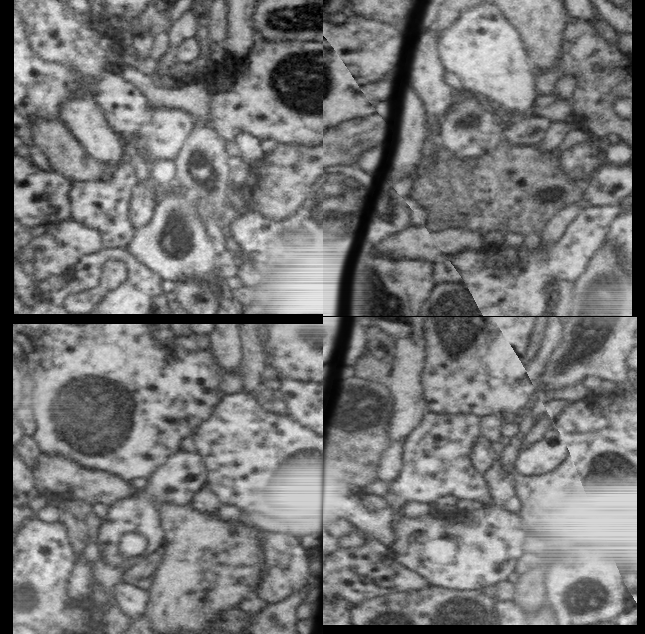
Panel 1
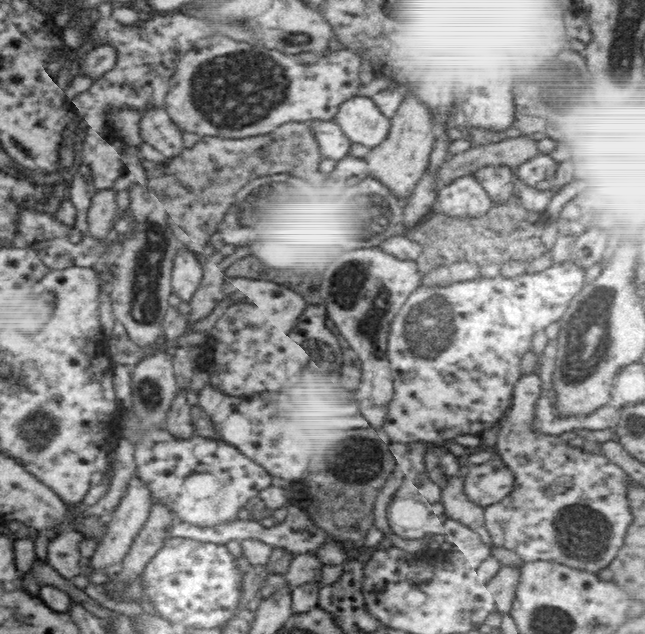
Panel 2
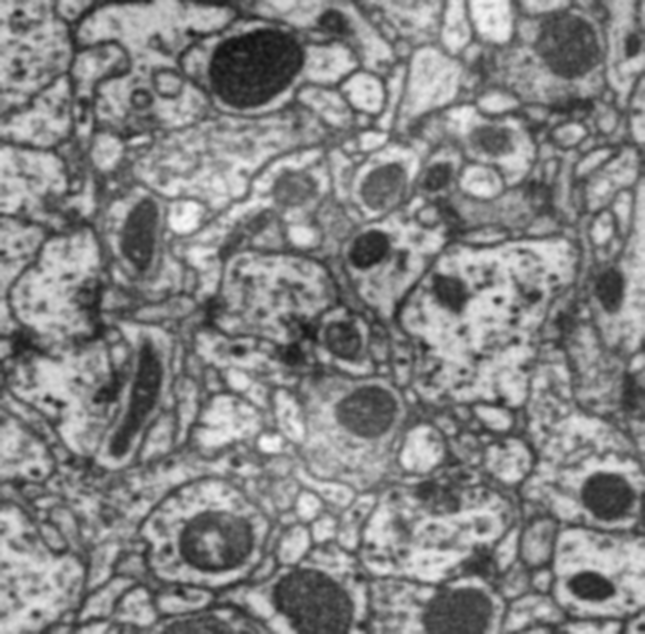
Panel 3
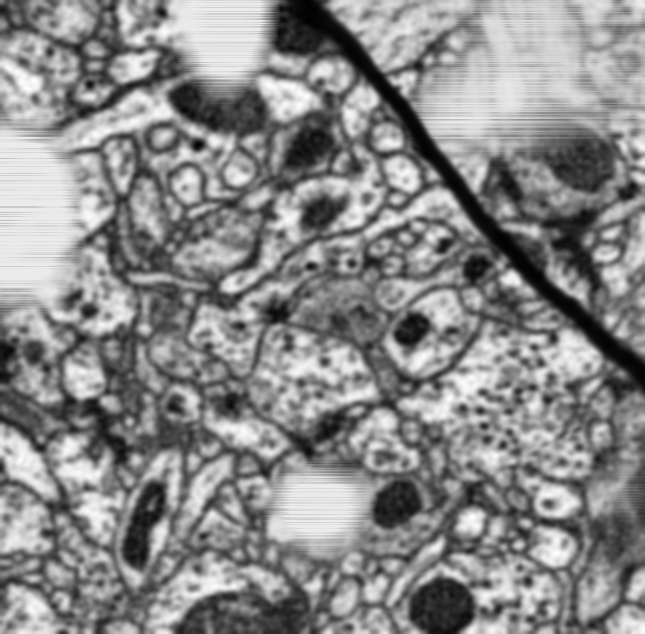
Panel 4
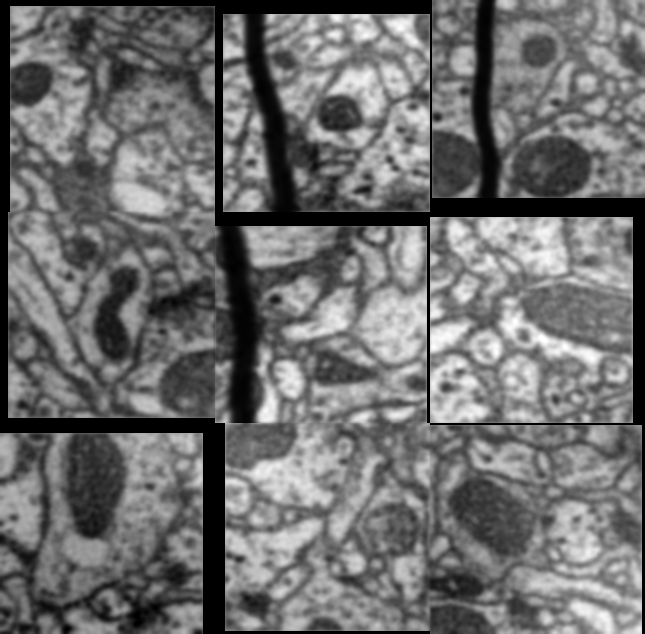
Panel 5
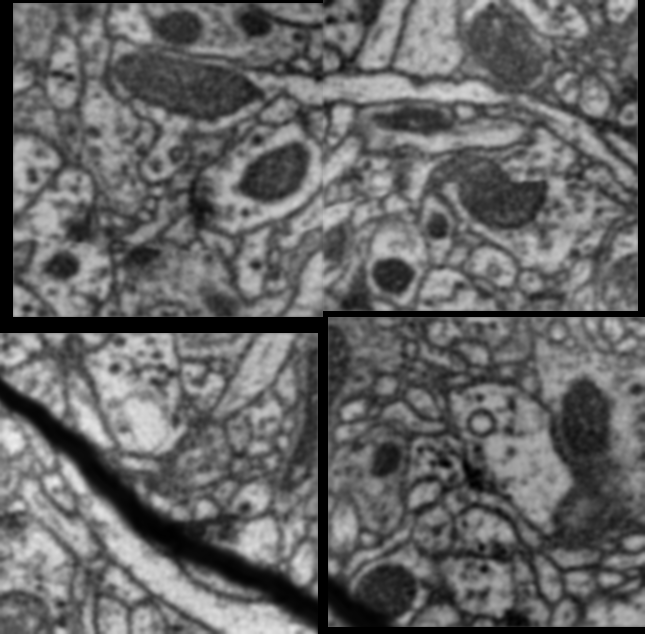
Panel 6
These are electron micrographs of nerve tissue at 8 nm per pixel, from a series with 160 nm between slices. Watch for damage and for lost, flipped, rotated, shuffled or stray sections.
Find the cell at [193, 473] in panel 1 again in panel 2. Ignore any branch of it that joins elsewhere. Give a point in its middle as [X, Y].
[64, 555]

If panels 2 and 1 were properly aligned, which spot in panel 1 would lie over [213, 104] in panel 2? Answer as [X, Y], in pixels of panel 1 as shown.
[292, 99]

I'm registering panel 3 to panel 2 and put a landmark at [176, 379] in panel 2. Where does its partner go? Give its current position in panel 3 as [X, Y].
[175, 334]

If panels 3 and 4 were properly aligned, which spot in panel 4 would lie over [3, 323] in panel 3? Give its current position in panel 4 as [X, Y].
[25, 398]

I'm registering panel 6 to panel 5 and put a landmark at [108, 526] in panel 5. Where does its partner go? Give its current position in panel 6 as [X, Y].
[602, 488]

